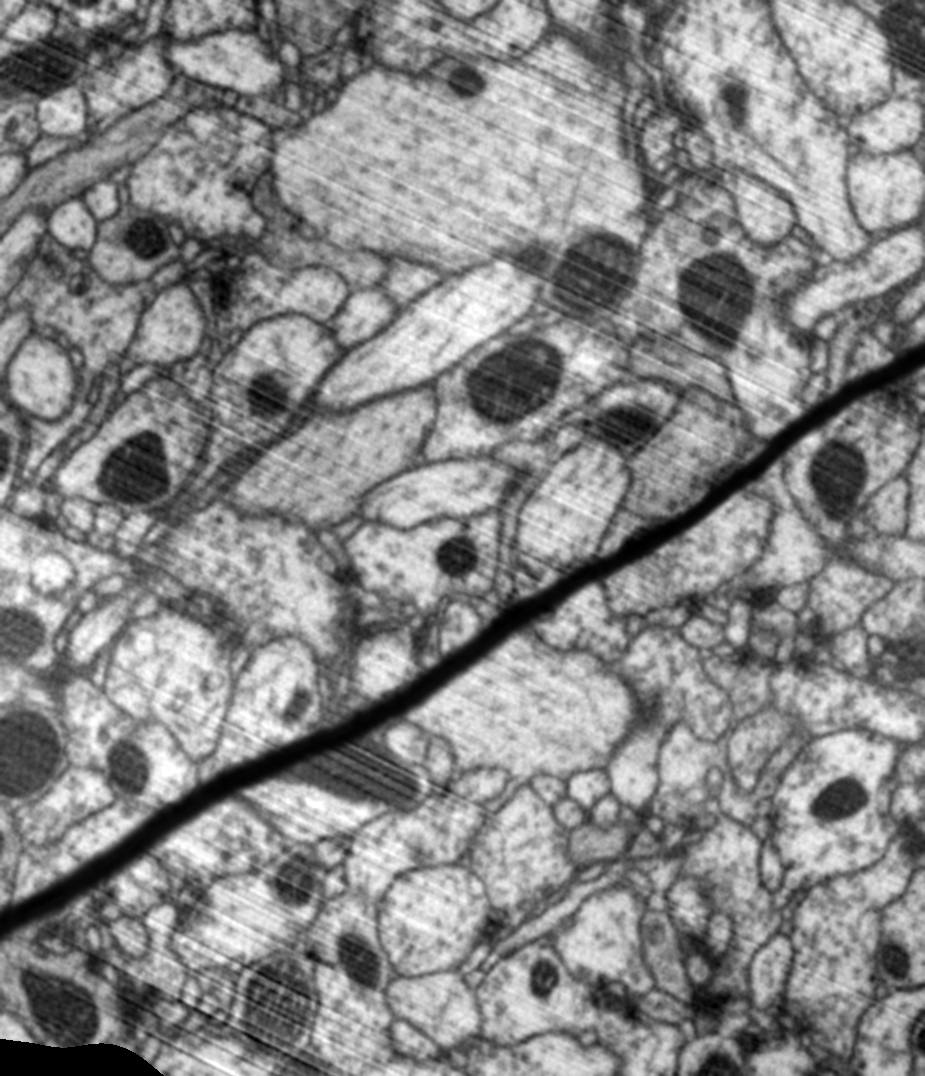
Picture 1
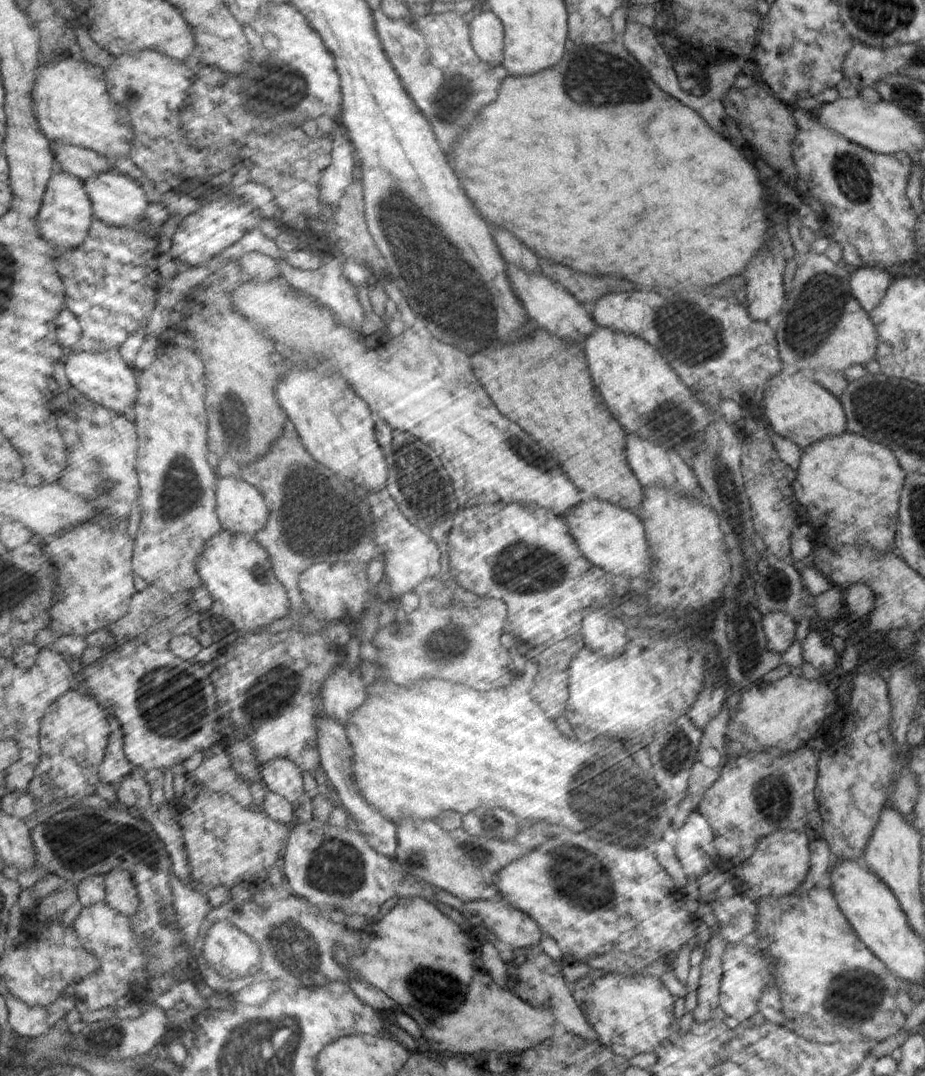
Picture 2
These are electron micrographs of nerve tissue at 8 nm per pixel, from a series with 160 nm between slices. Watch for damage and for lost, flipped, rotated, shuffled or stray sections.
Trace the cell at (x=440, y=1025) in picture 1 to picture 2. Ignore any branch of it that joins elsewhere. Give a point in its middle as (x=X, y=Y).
(x=490, y=1018)

